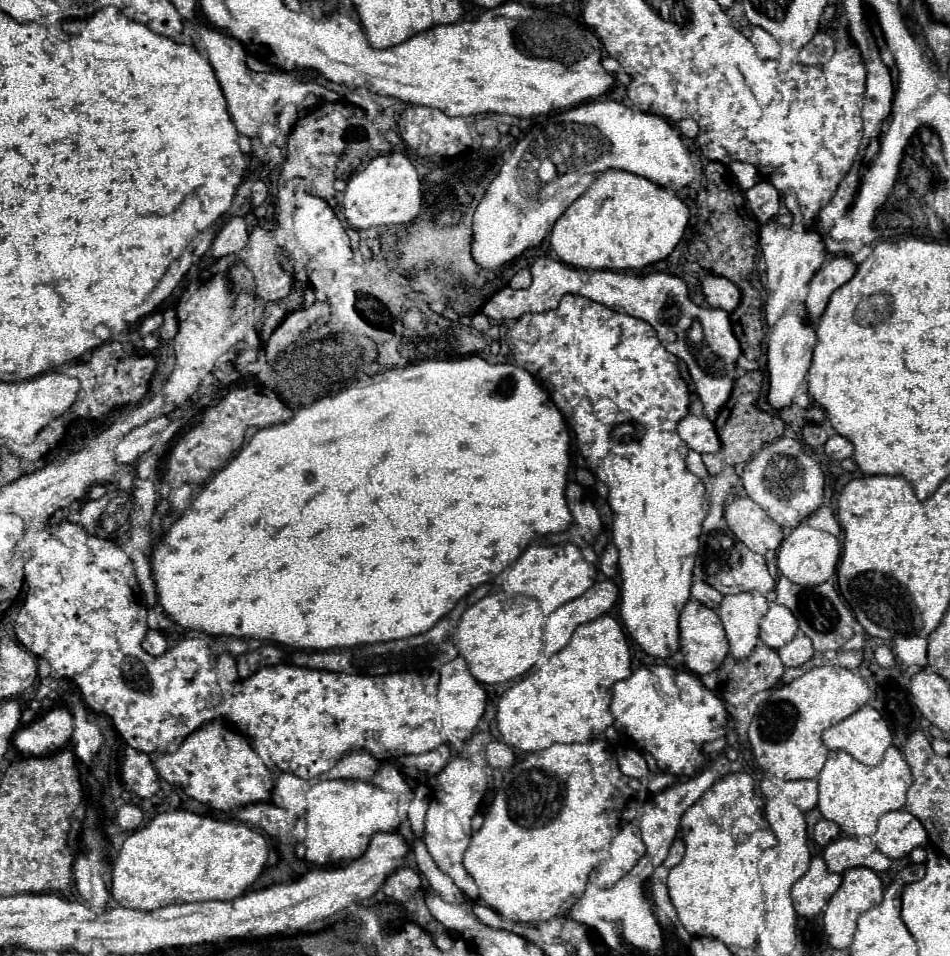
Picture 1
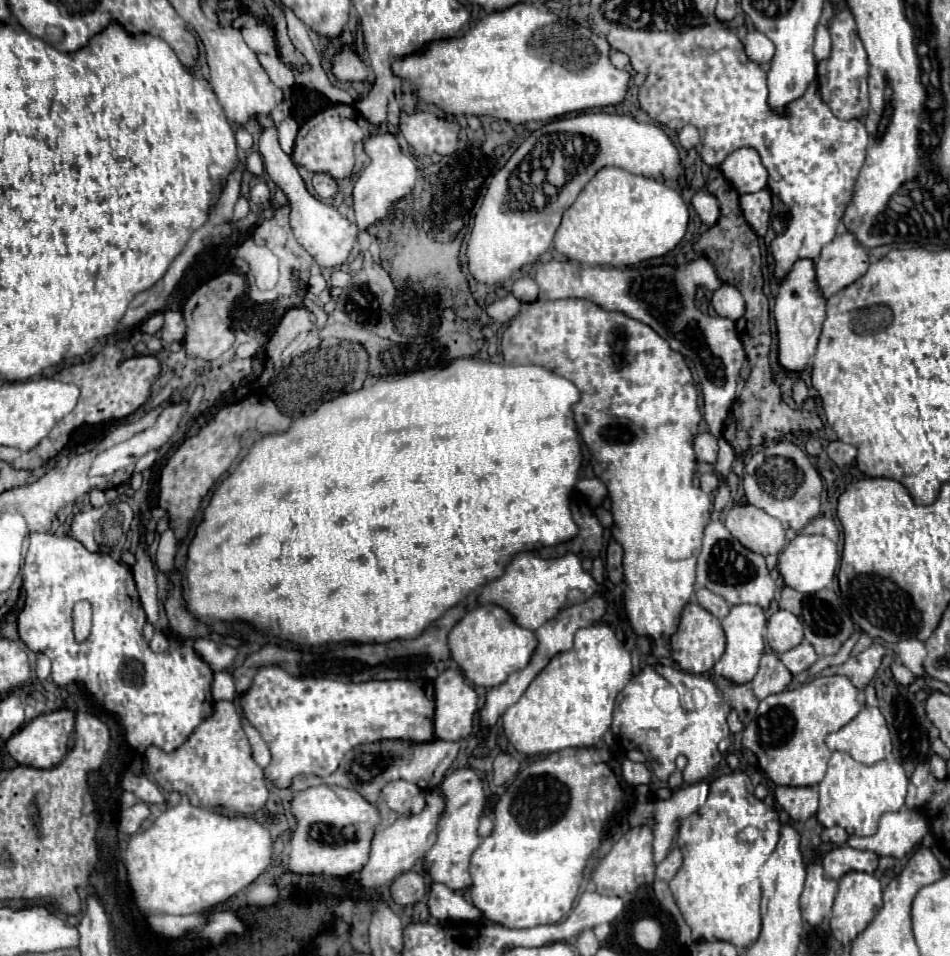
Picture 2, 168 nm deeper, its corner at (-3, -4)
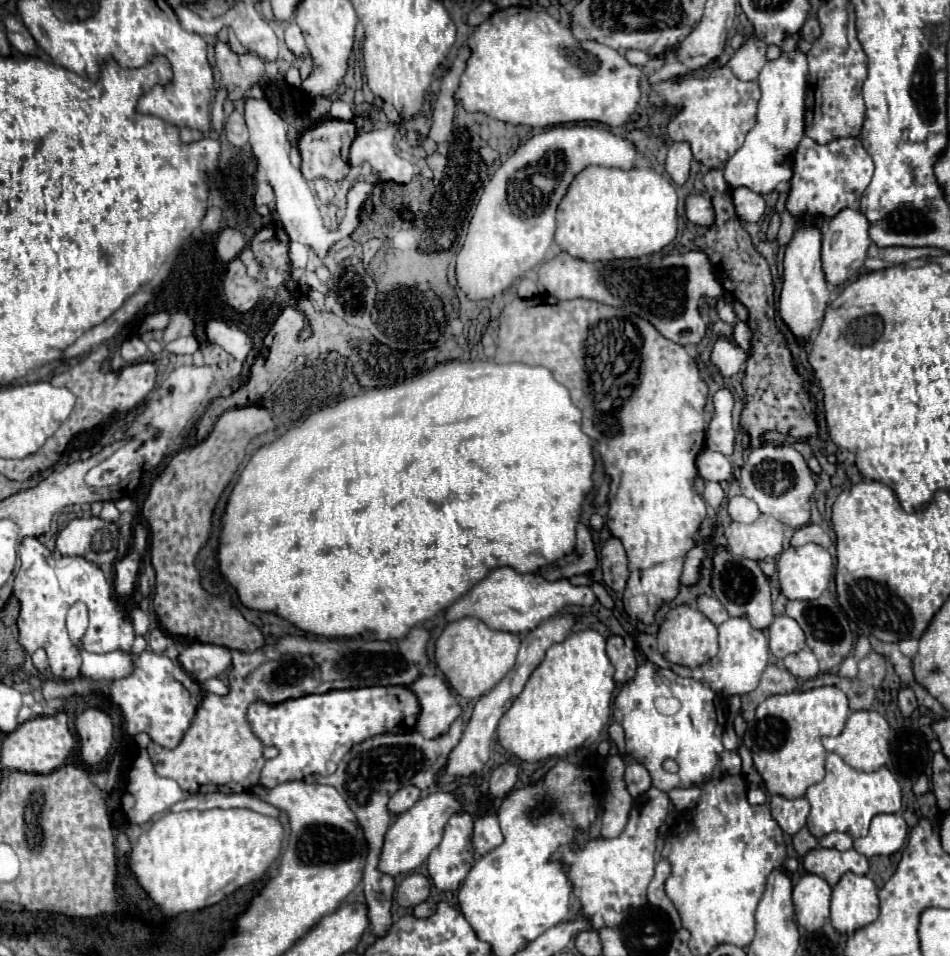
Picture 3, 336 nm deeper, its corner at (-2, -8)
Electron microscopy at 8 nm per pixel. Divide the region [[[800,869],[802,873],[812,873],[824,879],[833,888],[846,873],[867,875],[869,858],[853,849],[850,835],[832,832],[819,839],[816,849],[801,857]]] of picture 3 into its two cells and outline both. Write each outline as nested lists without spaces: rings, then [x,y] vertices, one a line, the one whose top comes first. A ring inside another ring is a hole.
[[[832,832],[819,839],[819,847],[834,848],[838,851],[848,851],[848,849],[853,848],[853,840],[847,833]]]
[[[818,846],[801,857],[800,869],[802,873],[812,873],[824,879],[830,888],[833,888],[846,873],[867,875],[869,858],[853,848],[848,851],[838,851]]]

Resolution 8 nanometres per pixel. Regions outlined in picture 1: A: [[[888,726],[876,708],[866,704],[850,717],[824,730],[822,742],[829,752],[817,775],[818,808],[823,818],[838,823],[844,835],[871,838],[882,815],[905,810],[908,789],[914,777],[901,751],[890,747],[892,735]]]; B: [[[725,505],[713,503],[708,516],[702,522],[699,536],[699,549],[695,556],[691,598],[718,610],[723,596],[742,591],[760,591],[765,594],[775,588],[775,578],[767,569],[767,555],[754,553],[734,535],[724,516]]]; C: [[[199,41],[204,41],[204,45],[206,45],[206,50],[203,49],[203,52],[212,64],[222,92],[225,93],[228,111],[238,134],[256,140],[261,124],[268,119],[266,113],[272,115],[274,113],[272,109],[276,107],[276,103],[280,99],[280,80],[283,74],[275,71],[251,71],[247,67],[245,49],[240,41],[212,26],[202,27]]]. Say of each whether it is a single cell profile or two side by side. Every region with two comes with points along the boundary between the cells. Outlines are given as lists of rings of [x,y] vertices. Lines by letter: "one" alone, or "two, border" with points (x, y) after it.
A: two, border (889, 746), (883, 752), (881, 760), (874, 765), (864, 764), (845, 750), (829, 750)
B: two, border (694, 579), (707, 582), (722, 596)
C: one

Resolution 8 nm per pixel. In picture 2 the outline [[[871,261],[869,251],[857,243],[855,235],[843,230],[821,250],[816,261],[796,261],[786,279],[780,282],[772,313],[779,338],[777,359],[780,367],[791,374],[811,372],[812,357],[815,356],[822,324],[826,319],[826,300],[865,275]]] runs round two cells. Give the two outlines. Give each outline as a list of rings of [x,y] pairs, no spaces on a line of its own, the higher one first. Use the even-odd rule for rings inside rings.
[[[839,231],[814,261],[815,280],[821,296],[829,300],[860,279],[869,269],[871,261],[869,251],[857,243],[853,233]]]
[[[797,260],[786,279],[780,282],[778,290],[772,314],[779,338],[777,345],[779,366],[791,374],[811,372],[812,357],[815,356],[822,324],[826,319],[826,300],[821,296],[815,280],[814,261]]]

